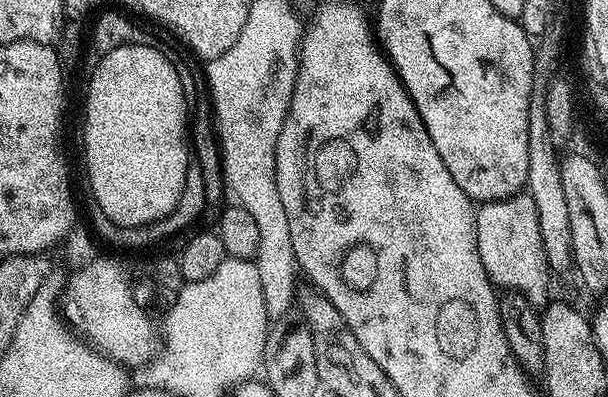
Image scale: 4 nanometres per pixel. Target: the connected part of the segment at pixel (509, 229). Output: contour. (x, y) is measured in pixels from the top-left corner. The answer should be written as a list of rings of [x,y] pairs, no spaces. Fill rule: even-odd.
[[[521,191],[514,197],[507,197],[501,201],[485,201],[477,208],[476,211],[476,226],[478,227],[478,255],[482,255],[482,267],[486,271],[488,280],[492,282],[493,286],[500,291],[511,291],[513,293],[520,293],[521,296],[527,299],[531,305],[543,307],[548,304],[550,294],[548,288],[552,285],[554,274],[548,268],[548,260],[546,259],[546,247],[542,247],[542,227],[538,227],[538,207],[534,207],[534,199],[528,196],[527,192]]]

